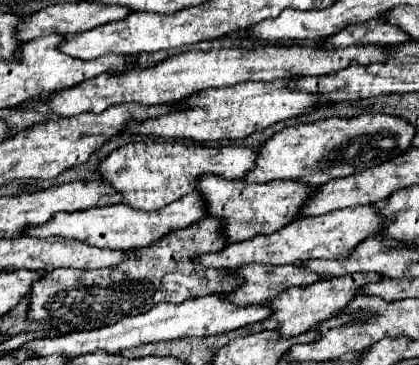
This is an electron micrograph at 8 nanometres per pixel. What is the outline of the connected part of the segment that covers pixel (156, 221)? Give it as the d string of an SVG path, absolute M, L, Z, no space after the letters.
M191 192L183 196L181 200L155 210L155 212L143 212L135 210L125 204L111 204L105 208L91 208L83 212L73 212L73 214L63 214L59 212L53 220L39 228L31 228L29 234L47 234L47 236L61 236L61 238L75 238L81 242L87 242L91 246L99 248L121 248L121 250L131 250L131 248L145 248L161 240L173 230L183 230L189 228L191 224L203 220L207 216L207 208L203 206L203 196L199 192Z

